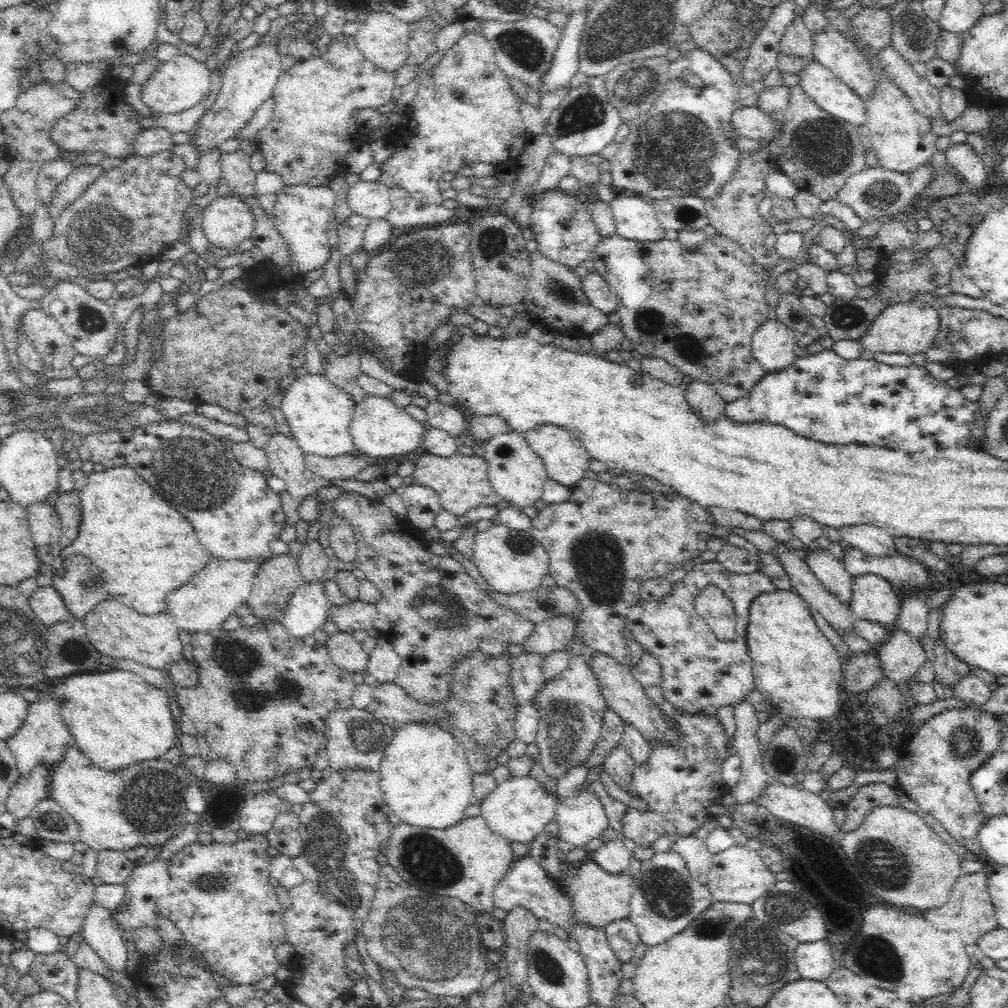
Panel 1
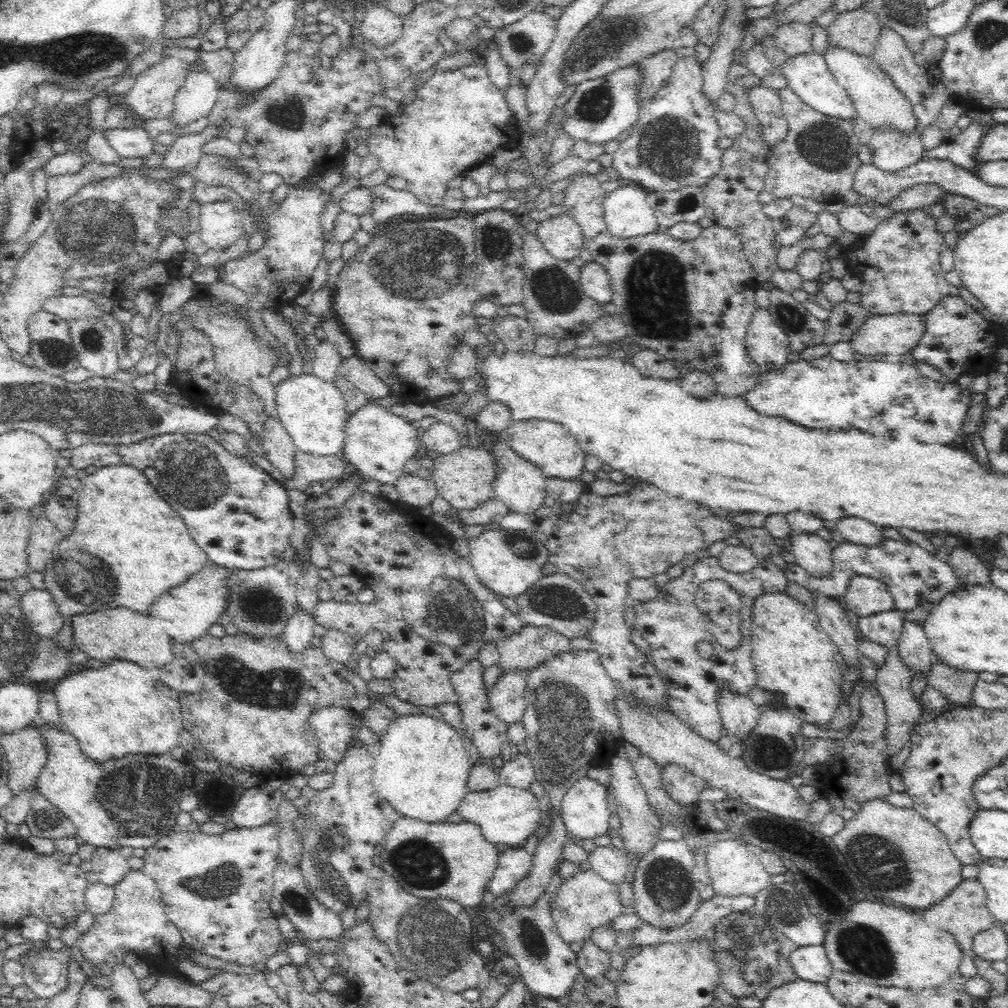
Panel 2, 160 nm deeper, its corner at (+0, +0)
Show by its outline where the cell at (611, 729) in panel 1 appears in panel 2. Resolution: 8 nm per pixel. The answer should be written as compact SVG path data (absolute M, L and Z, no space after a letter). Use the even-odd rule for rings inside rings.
M588 777L580 778L564 795L561 813L570 834L590 840L606 834L611 791Z

